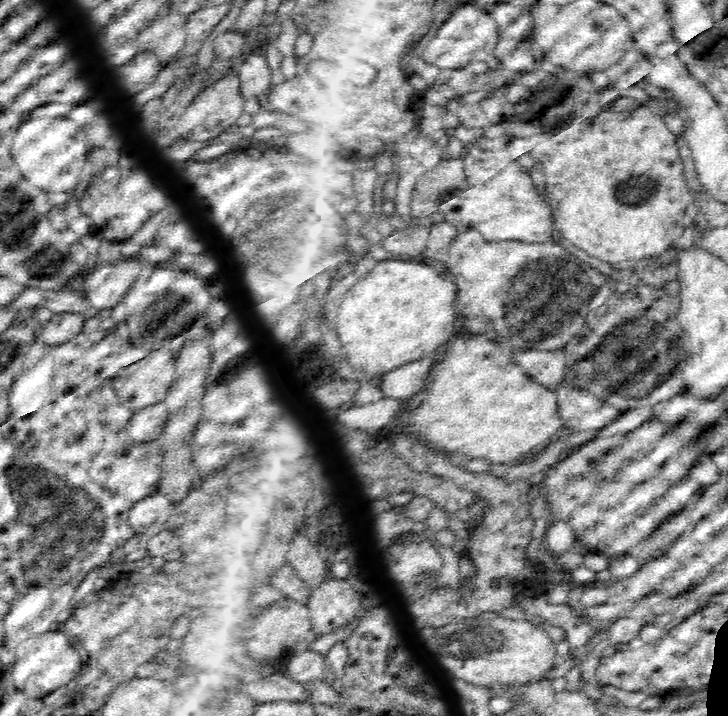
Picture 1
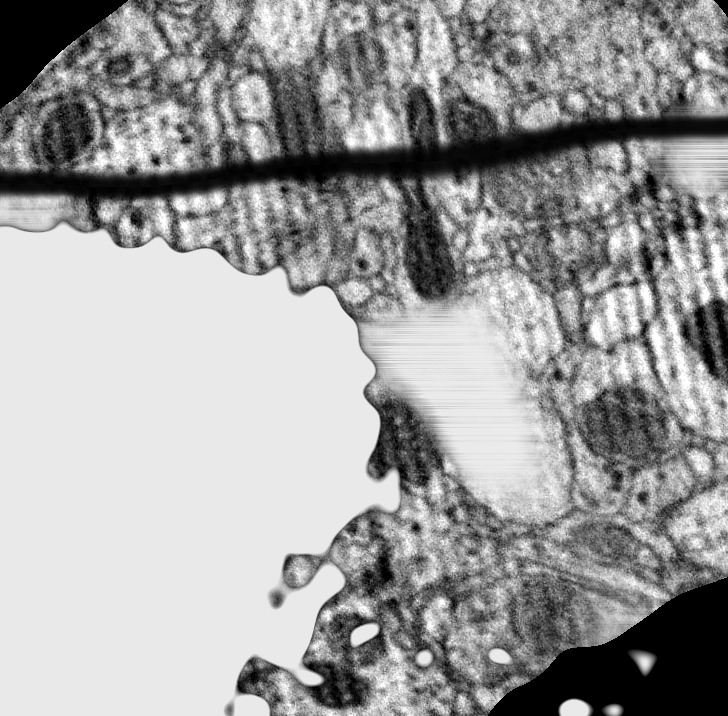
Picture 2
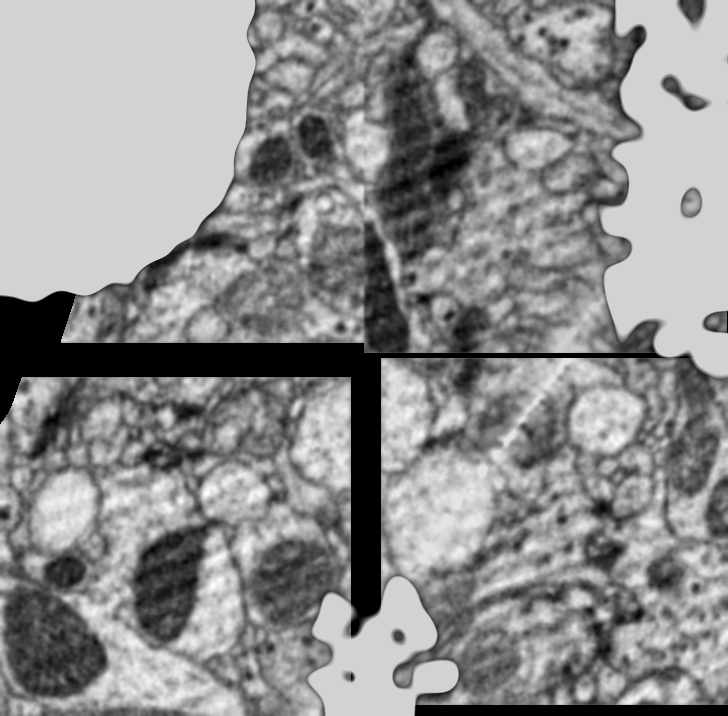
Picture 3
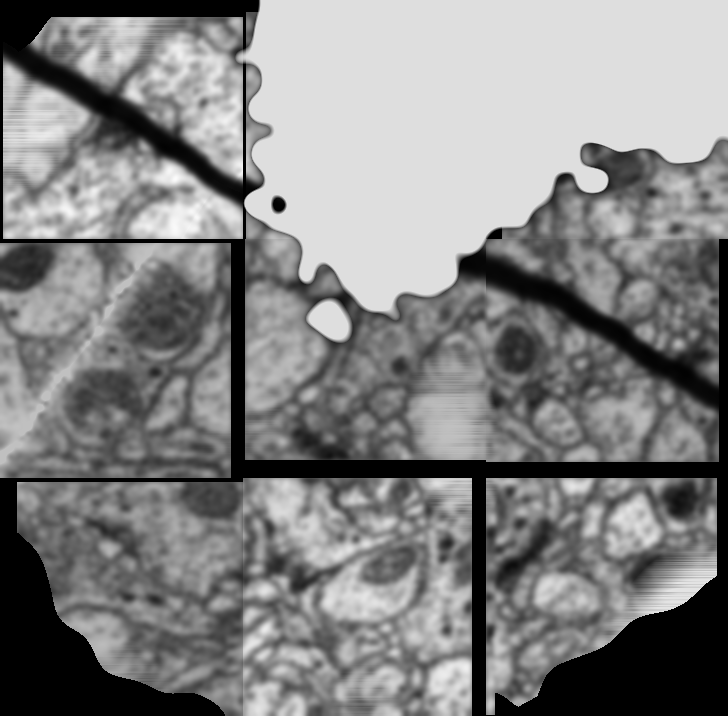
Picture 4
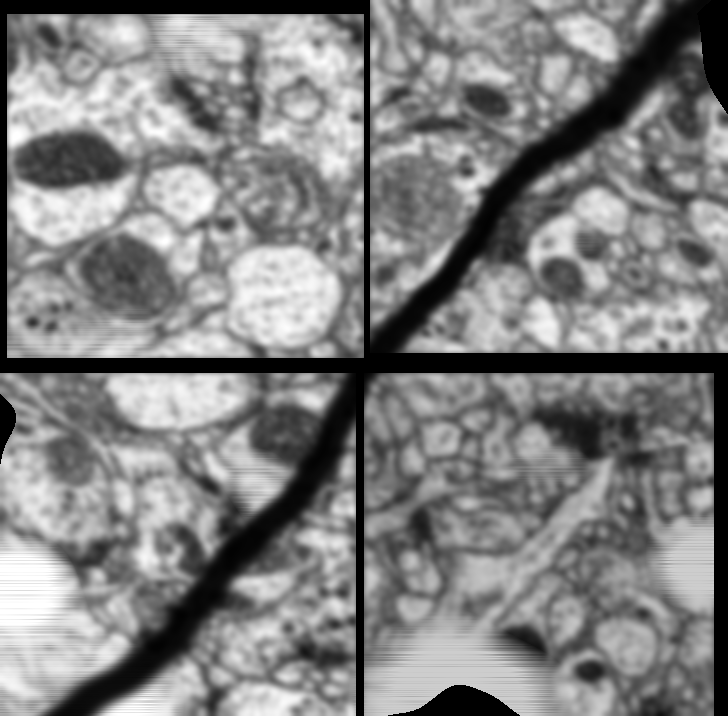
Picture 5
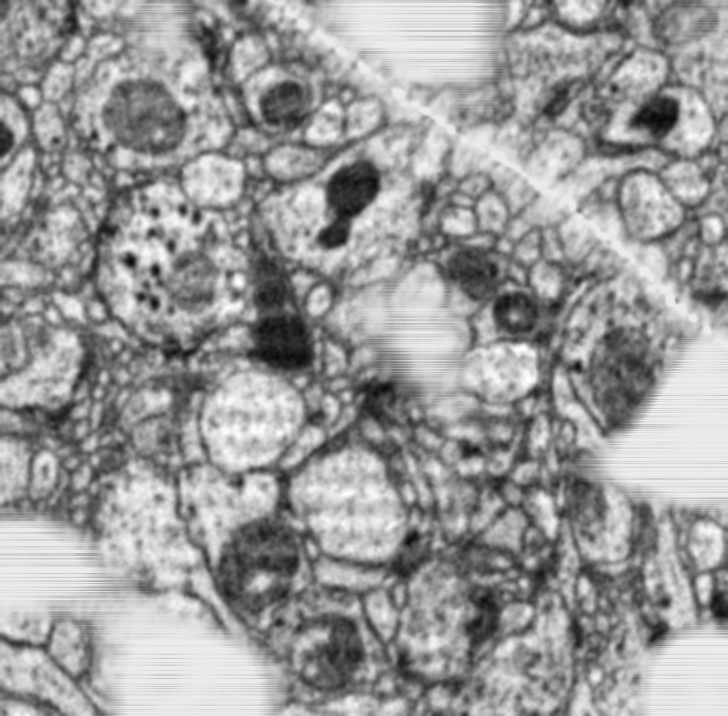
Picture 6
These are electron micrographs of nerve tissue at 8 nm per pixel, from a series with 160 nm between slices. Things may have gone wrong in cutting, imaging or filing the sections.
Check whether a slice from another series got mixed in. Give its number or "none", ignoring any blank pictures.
none

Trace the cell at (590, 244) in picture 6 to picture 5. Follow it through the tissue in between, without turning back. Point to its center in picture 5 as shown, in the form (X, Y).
(480, 586)

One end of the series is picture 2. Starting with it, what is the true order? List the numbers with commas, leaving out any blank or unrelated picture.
2, 3, 5, 4, 1, 6

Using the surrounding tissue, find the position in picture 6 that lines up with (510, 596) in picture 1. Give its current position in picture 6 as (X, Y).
(542, 513)

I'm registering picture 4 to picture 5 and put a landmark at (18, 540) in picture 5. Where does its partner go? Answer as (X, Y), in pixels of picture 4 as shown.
(185, 590)

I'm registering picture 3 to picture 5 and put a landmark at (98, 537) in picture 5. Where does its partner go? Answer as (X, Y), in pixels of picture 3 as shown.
(575, 621)

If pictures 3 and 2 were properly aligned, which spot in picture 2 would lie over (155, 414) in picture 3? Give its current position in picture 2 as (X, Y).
(650, 201)

